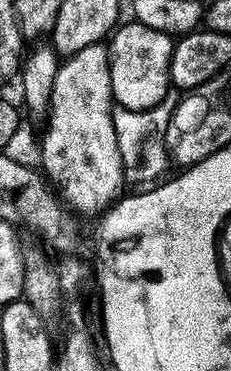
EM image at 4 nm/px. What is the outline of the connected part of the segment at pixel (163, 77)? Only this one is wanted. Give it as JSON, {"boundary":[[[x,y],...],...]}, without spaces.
{"boundary":[[[128,20],[117,25],[110,38],[110,84],[117,107],[126,110],[149,110],[169,97],[170,60],[172,59],[173,35],[146,28],[146,24]]]}

